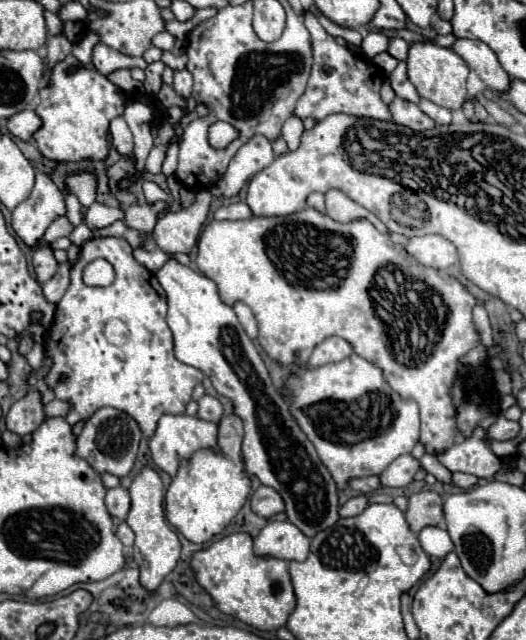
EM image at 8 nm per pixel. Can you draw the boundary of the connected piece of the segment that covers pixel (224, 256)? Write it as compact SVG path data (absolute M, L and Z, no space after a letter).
M307 206L305 210L301 212L295 212L295 214L289 214L289 216L275 216L275 218L249 218L249 220L225 220L225 222L217 222L213 220L201 234L199 238L199 244L197 244L197 266L199 270L211 278L215 284L217 284L217 290L219 290L219 296L221 300L227 304L227 306L233 306L235 302L245 302L257 322L259 322L259 344L261 348L267 352L267 356L271 360L275 360L279 366L295 366L295 364L305 364L307 358L311 356L311 350L323 342L325 338L329 336L339 336L339 338L345 338L351 348L355 350L355 354L359 354L361 358L365 358L367 362L375 364L377 368L383 370L383 378L387 380L387 384L403 398L403 400L415 400L419 404L419 412L421 412L421 438L419 442L425 446L425 452L427 454L441 454L445 450L449 450L453 444L455 444L455 404L451 400L451 386L459 374L459 358L477 346L479 342L479 334L475 330L475 324L473 324L473 318L471 318L471 310L473 306L477 304L475 296L463 288L463 284L449 276L445 270L437 270L437 268L427 268L427 266L421 266L419 262L415 262L403 246L399 244L393 244L391 238L387 234L381 234L369 220L361 218L361 220L353 220L353 222L335 222L333 218L329 218L327 214Z

